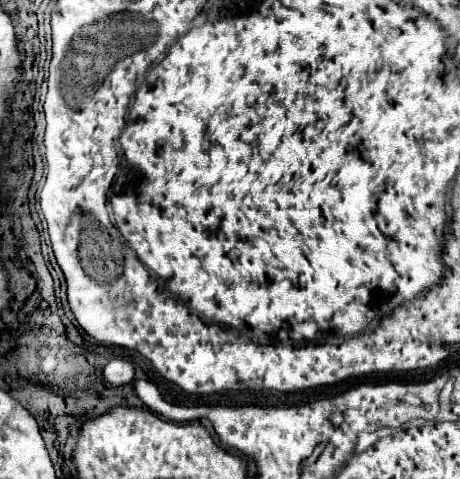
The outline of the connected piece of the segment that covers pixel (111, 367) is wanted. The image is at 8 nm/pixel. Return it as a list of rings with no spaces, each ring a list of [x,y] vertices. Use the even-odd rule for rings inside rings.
[[[111,360],[105,368],[103,368],[103,380],[113,384],[113,386],[123,386],[133,382],[133,366],[127,360]]]

